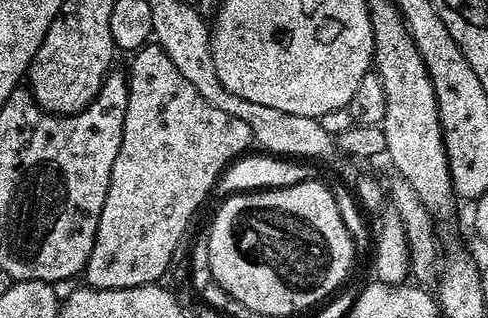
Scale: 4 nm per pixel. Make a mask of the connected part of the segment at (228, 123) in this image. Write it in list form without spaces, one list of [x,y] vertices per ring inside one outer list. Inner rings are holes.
[[[146,44],[132,55],[133,63],[127,69],[127,81],[129,84],[129,95],[127,96],[127,112],[125,113],[125,123],[123,124],[123,140],[119,148],[119,156],[115,156],[115,164],[111,168],[111,180],[107,188],[107,196],[103,204],[103,212],[99,216],[99,228],[95,236],[95,244],[91,248],[91,256],[87,260],[83,271],[83,280],[86,287],[99,289],[127,289],[135,288],[139,285],[151,285],[160,283],[161,277],[169,270],[169,265],[173,262],[173,257],[177,254],[177,245],[181,242],[181,237],[189,230],[189,221],[193,218],[193,213],[201,206],[201,201],[208,196],[216,187],[217,179],[231,162],[239,159],[250,149],[253,142],[253,133],[251,128],[247,128],[247,124],[243,124],[243,120],[235,120],[231,116],[227,116],[227,112],[219,112],[219,108],[211,108],[211,104],[207,104],[207,100],[203,100],[203,96],[199,96],[199,92],[195,92],[195,88],[187,80],[183,80],[183,76],[179,72],[179,68],[175,68],[175,64],[171,64],[171,56],[167,56],[167,52],[163,52],[161,47],[156,44]]]

